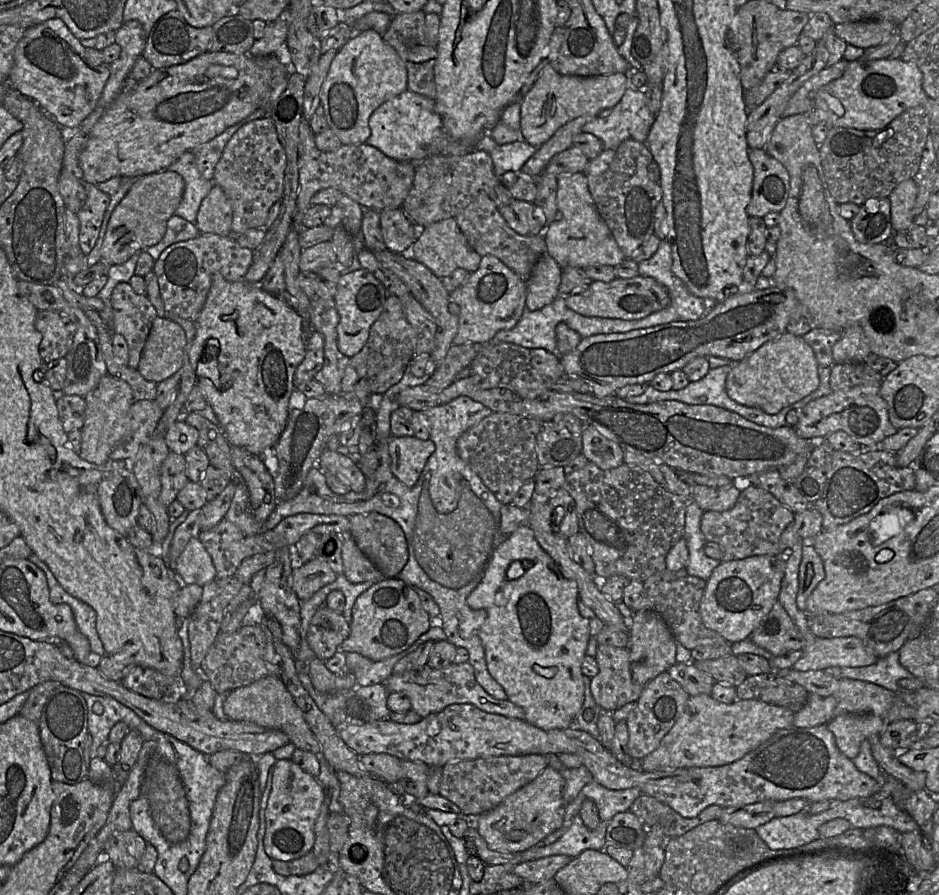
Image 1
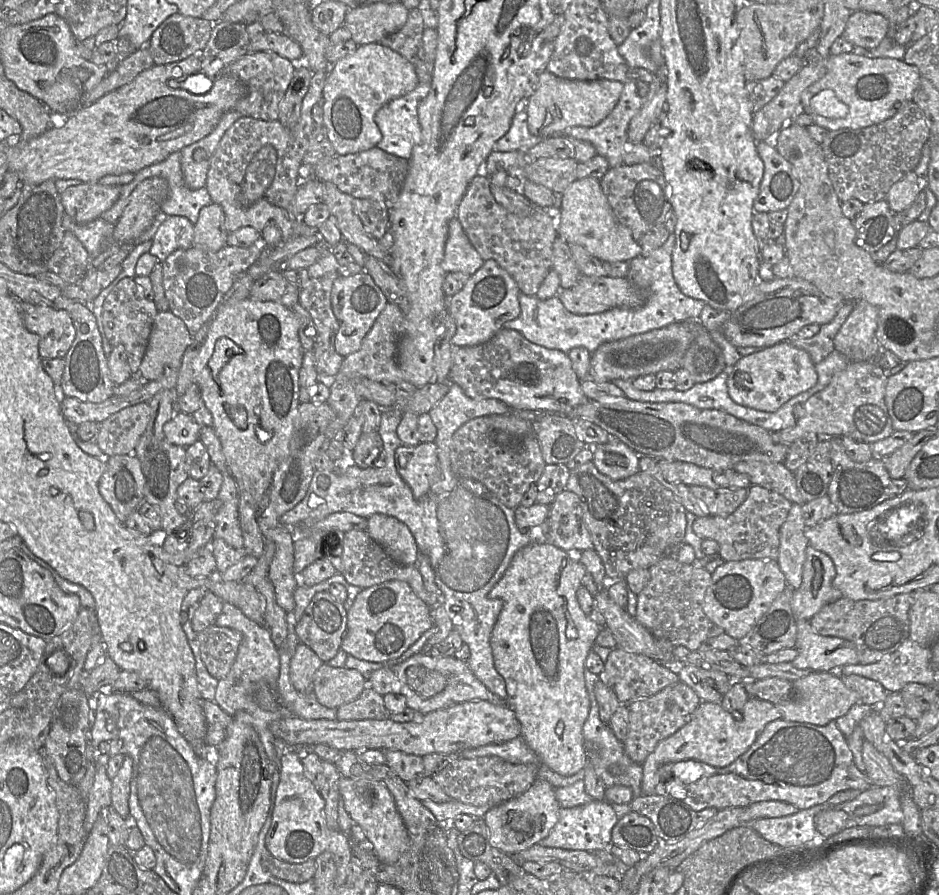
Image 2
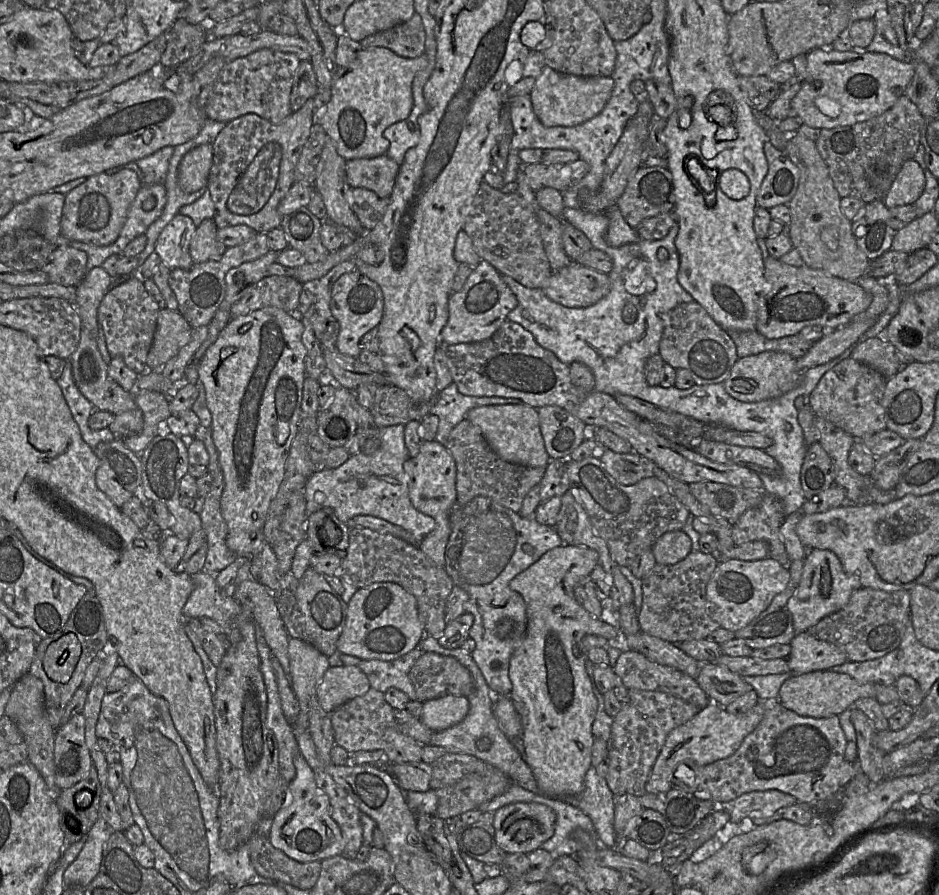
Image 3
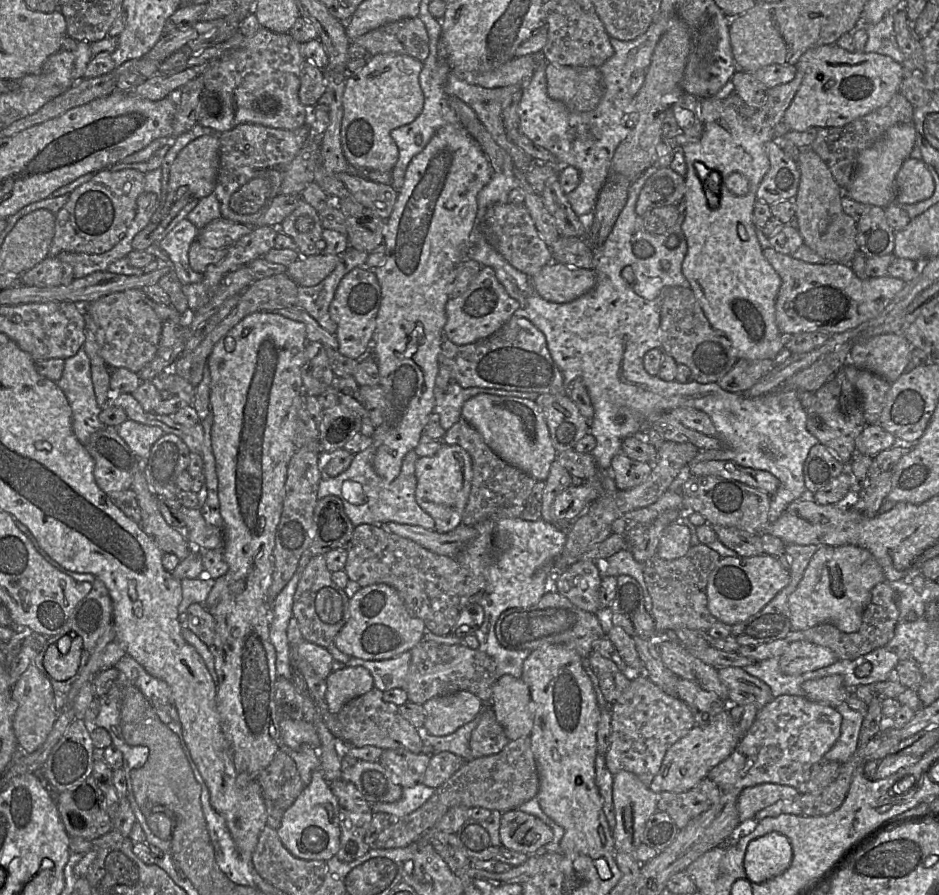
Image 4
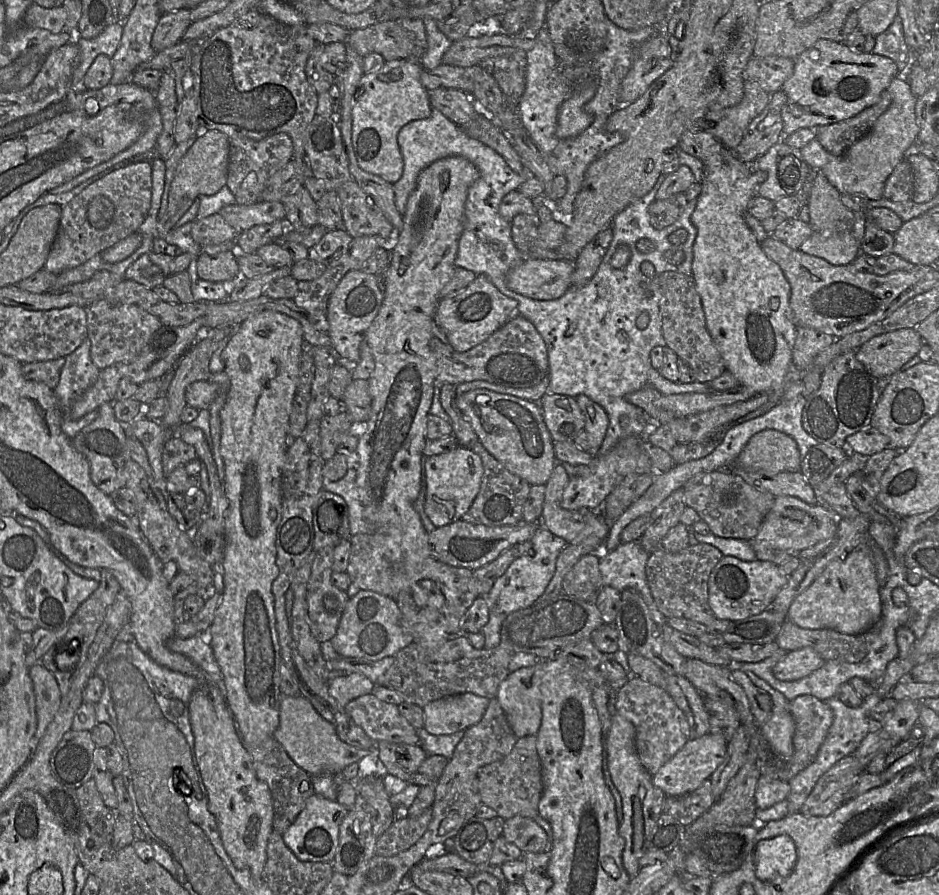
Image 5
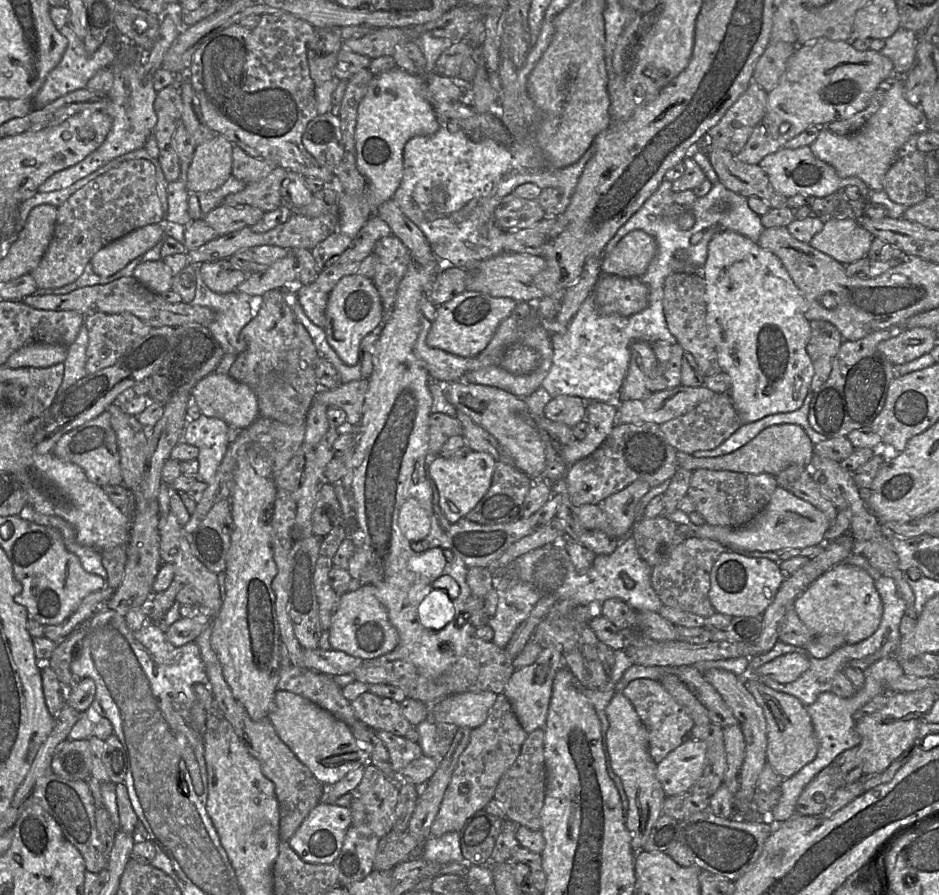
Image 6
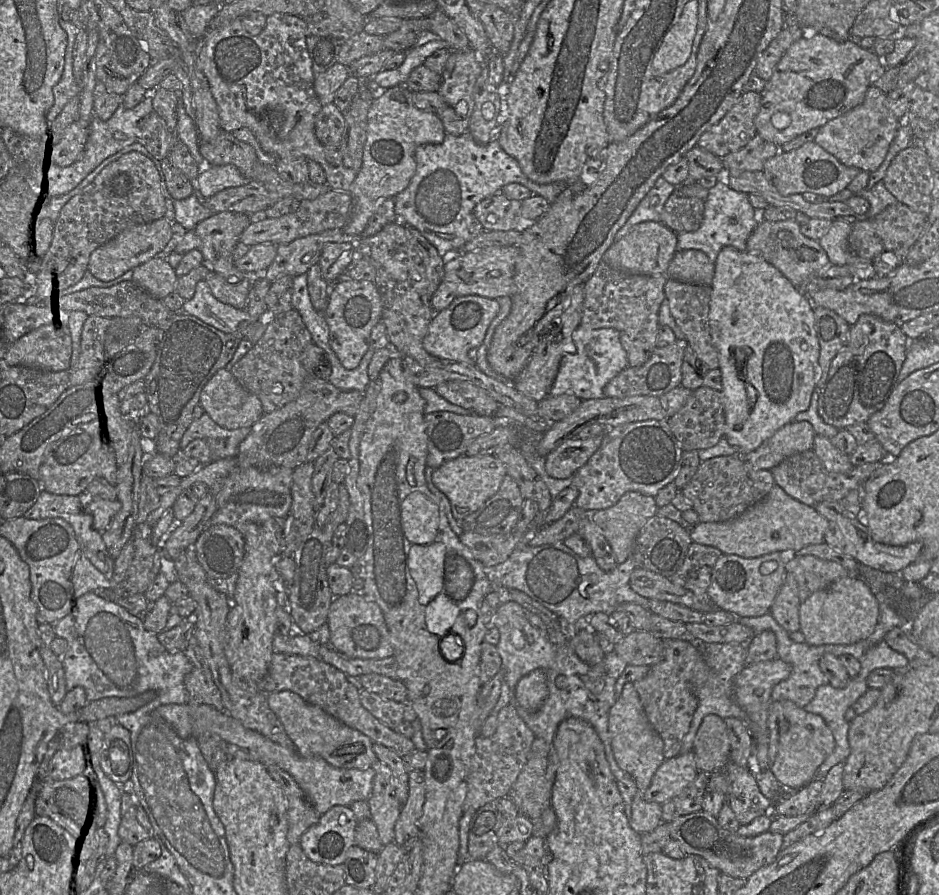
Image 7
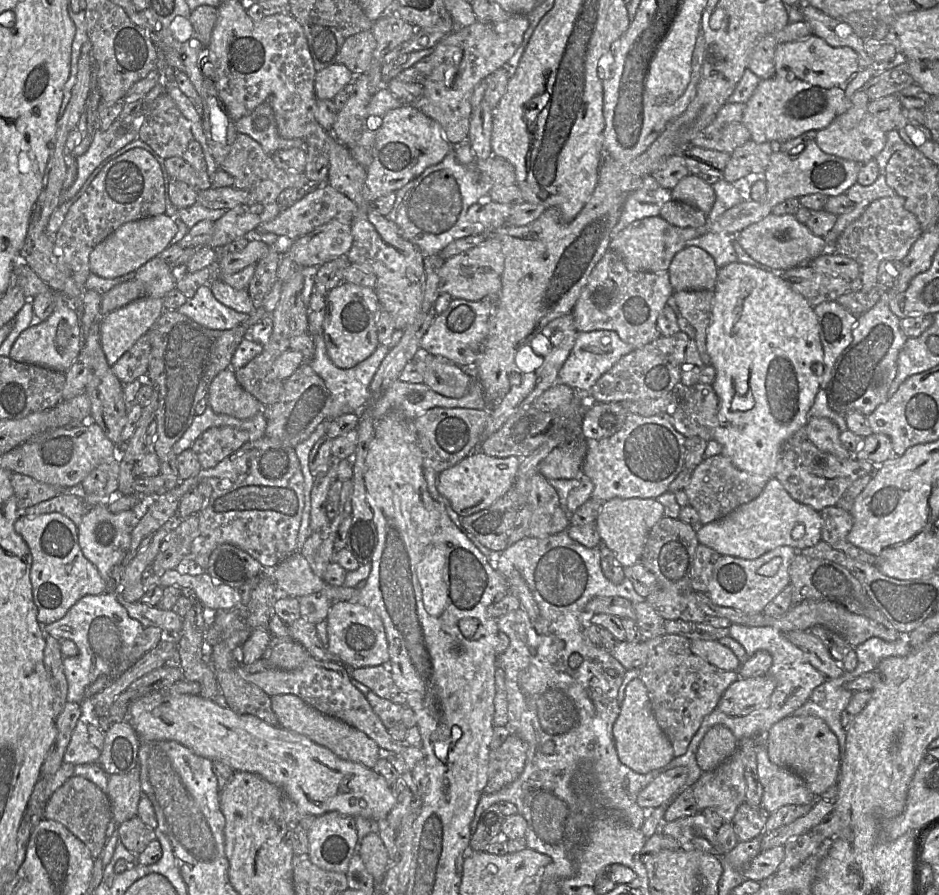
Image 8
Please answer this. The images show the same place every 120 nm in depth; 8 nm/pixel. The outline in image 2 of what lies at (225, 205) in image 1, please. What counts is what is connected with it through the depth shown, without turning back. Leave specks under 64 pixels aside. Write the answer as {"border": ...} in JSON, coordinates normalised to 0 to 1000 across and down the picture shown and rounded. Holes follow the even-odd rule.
{"border":[[[226,226],[212,237],[207,250],[206,274],[230,282],[242,274],[243,260],[236,231]]]}

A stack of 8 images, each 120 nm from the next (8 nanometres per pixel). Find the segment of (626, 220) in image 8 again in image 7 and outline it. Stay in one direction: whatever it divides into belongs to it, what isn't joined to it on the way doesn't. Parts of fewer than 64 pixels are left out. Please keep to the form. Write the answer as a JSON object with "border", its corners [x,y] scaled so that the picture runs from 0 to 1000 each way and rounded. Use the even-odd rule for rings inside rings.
{"border":[[[703,197],[695,209],[682,225],[678,232],[659,256],[654,265],[654,270],[667,263],[673,253],[686,248],[698,247],[705,249],[705,236],[709,223],[720,212],[720,209]]]}

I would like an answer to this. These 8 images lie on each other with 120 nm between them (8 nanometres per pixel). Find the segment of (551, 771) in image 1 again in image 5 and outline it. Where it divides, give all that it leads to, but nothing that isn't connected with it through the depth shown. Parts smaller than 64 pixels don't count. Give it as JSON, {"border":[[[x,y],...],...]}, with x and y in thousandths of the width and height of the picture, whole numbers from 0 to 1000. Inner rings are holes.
{"border":[[[547,912],[538,916],[535,933],[557,953],[577,952],[584,944],[584,932],[568,915]]]}

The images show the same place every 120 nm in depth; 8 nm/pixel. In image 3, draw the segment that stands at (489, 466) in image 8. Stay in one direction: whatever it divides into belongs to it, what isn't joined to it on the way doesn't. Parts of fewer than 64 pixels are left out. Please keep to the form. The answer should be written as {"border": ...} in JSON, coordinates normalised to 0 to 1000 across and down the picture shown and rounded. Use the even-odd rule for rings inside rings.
{"border":[[[463,492],[452,493],[445,508],[431,515],[430,526],[439,564],[463,581],[462,592],[447,604],[445,611],[465,631],[473,632],[474,616],[480,596],[479,573],[487,560],[485,515],[473,497]]]}

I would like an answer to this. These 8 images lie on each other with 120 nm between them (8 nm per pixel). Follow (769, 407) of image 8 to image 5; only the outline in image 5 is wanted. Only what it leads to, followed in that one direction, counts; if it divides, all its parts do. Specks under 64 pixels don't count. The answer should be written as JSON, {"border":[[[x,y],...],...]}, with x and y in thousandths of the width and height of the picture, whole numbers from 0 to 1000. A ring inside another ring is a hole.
{"border":[[[750,183],[750,191],[748,200],[744,203],[747,207],[747,215],[741,222],[741,230],[736,240],[736,248],[742,256],[740,269],[738,272],[738,289],[737,289],[737,306],[741,320],[741,324],[747,333],[749,347],[751,351],[752,366],[763,385],[768,399],[773,409],[773,413],[778,416],[787,427],[788,431],[796,434],[800,441],[808,440],[822,440],[830,442],[830,448],[841,447],[851,441],[854,441],[856,436],[855,416],[845,409],[843,392],[848,379],[849,366],[843,361],[843,350],[840,344],[841,333],[841,318],[836,311],[832,299],[824,292],[819,289],[813,279],[810,274],[806,270],[803,260],[799,257],[793,248],[793,240],[797,237],[797,229],[800,221],[805,217],[806,209],[815,202],[817,194],[814,191],[804,189],[799,196],[792,199],[787,199],[784,202],[780,202],[778,190],[775,185],[757,185],[756,183]]]}

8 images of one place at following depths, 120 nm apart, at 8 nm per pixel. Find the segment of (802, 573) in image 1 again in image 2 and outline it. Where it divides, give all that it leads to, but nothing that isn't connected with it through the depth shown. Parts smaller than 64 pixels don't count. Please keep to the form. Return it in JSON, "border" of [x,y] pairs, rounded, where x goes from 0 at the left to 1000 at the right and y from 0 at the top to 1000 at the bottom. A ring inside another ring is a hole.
{"border":[[[864,609],[858,612],[854,651],[845,663],[842,680],[847,693],[863,693],[878,676],[898,668],[886,654],[890,637],[886,625]]]}

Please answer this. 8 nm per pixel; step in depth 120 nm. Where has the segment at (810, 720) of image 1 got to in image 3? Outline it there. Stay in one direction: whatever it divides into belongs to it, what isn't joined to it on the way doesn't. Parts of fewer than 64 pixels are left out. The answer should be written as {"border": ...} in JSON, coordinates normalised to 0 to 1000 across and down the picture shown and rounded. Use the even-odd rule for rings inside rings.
{"border":[[[879,749],[850,753],[839,758],[830,771],[829,783],[836,791],[852,800],[881,802],[895,799],[916,780],[932,780],[932,775],[931,763],[918,764],[903,753]]]}

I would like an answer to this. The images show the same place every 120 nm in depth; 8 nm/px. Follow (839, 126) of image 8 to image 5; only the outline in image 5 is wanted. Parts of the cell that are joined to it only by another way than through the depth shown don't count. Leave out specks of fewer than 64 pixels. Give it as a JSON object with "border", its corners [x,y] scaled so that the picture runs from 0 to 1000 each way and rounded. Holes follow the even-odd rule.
{"border":[[[951,87],[945,98],[950,113],[946,122],[935,131],[928,145],[918,154],[912,158],[896,174],[888,174],[880,169],[872,158],[867,154],[855,165],[852,166],[856,180],[866,191],[873,191],[881,199],[883,204],[888,208],[895,217],[912,217],[920,219],[925,223],[935,223],[939,221],[942,203],[950,193],[954,184],[964,178],[965,168],[977,158],[979,141],[976,135],[974,118],[977,108],[970,103],[966,91]]]}

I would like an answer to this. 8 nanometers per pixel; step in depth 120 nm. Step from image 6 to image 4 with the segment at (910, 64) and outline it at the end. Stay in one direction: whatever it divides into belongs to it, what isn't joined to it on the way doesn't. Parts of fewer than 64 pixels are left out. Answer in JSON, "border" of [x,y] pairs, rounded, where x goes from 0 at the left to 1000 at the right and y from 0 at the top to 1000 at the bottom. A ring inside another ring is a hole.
{"border":[[[950,15],[944,16],[935,26],[919,26],[919,31],[924,37],[924,46],[921,50],[920,58],[947,63],[961,73],[963,61],[954,46]]]}

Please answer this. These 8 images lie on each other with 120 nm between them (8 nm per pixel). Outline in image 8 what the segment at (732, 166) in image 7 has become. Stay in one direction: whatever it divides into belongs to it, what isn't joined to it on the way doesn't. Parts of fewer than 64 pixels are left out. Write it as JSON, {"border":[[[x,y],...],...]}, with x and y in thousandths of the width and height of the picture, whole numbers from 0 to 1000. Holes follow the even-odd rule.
{"border":[[[798,155],[777,171],[774,184],[769,191],[769,199],[780,204],[793,197],[812,198],[825,166],[826,160],[806,160]]]}

